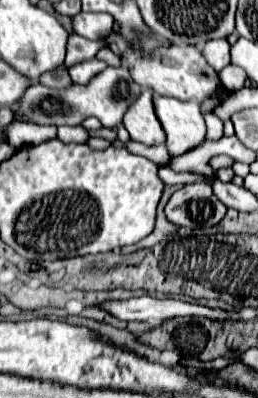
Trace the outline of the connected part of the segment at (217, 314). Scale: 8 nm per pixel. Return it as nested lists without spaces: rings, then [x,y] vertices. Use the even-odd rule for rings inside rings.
[[[139,296],[139,298],[129,298],[129,300],[105,300],[97,306],[119,320],[143,320],[143,322],[149,322],[151,326],[161,324],[163,320],[169,320],[169,318],[179,318],[179,316],[237,320],[237,316],[233,312],[211,310],[211,308],[181,302],[175,298],[159,300],[159,298],[151,298],[151,296]]]

